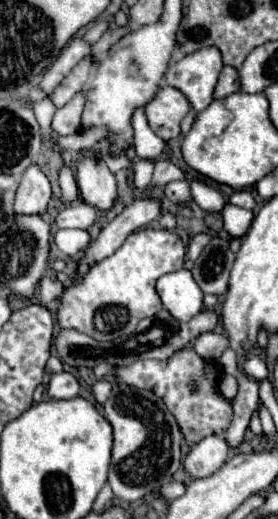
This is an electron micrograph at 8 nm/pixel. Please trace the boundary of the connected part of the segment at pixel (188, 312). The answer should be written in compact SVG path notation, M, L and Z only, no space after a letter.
M184 268L162 276L156 284L156 290L164 308L180 322L188 322L202 312L204 294L200 292L200 286L194 282L192 274Z

